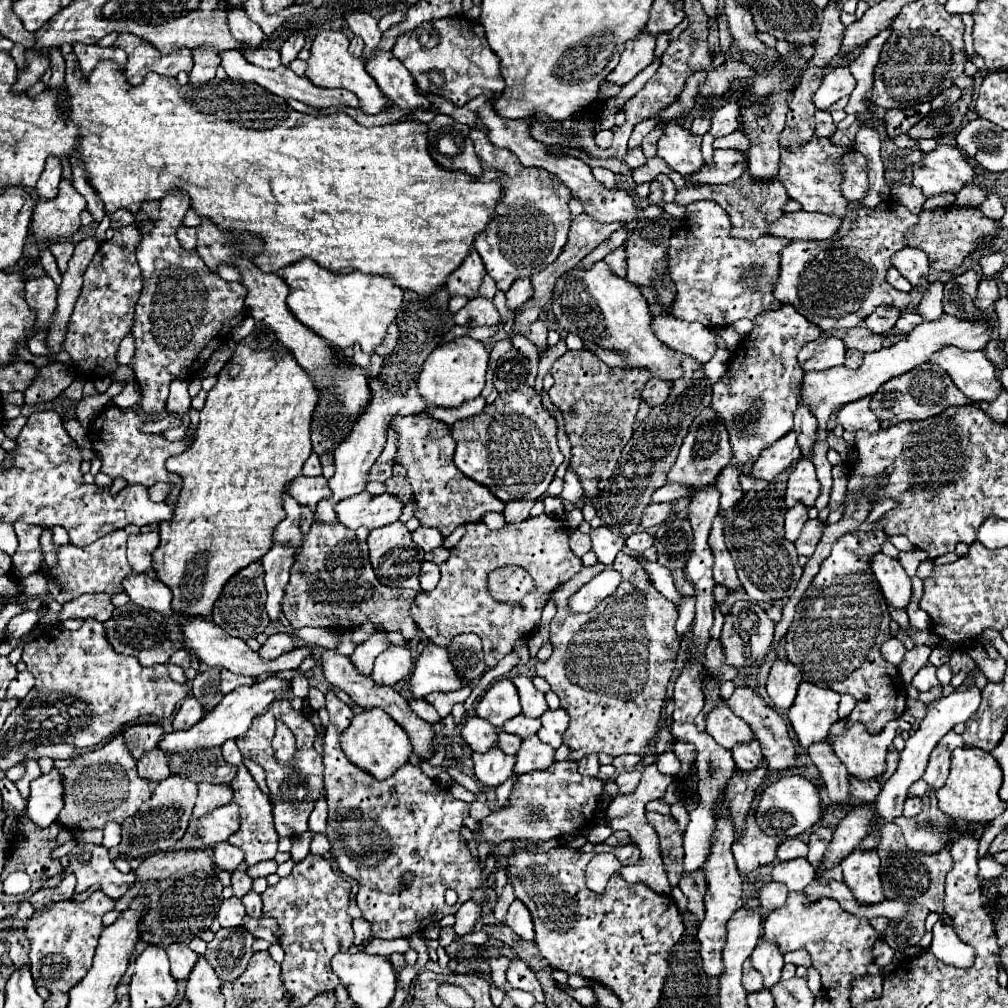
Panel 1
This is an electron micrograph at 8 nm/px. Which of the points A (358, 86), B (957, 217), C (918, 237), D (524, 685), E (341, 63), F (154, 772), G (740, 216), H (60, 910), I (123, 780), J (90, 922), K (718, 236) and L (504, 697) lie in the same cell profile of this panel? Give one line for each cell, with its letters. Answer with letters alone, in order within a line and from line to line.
A E
B C
D
F
G
H J
I
K
L

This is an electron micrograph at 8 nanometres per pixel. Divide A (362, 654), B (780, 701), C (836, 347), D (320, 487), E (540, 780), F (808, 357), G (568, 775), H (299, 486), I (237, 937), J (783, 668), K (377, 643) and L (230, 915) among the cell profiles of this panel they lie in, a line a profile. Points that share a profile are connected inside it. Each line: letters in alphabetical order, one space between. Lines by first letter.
A K
B J
C F
D H
E G
I
L

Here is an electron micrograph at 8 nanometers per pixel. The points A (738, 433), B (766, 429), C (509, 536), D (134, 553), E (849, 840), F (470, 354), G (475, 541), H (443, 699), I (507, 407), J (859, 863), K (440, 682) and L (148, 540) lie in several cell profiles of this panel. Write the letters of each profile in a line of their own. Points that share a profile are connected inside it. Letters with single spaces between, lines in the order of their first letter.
A B
C G
D L
E
F
H
I
J
K

